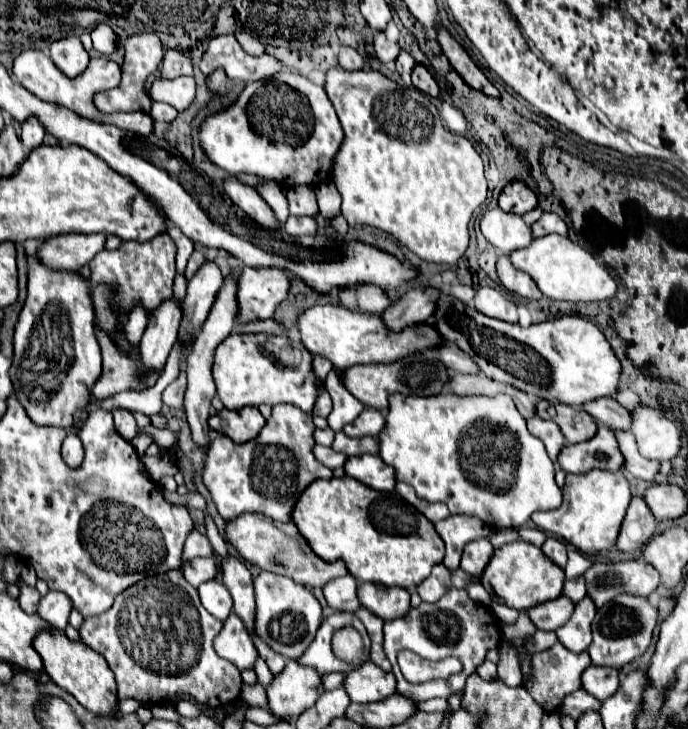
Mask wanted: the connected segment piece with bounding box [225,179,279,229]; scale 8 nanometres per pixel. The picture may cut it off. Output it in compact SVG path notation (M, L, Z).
M227 179L225 181L225 193L231 197L231 201L247 213L253 221L259 221L265 229L279 229L279 221L273 213L273 209L267 205L267 201L249 185L237 181L237 179Z

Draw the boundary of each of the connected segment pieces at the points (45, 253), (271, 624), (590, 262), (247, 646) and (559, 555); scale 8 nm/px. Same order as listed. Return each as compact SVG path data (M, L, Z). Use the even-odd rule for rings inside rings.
M65 233L45 241L35 255L51 269L81 269L105 249L101 233Z
M261 571L253 581L255 599L257 599L257 635L279 655L289 659L299 659L307 645L313 641L319 625L321 625L321 605L315 595L303 585L269 571Z
M545 235L541 239L533 239L529 247L517 249L511 255L511 263L533 277L541 293L549 299L559 301L601 301L611 299L617 291L615 281L611 279L605 265L601 265L589 251L573 243L563 235Z
M231 613L223 623L221 633L215 637L215 651L219 657L231 661L239 671L253 669L257 661L257 649L243 625L243 621Z
M547 537L547 541L543 543L543 553L551 559L551 561L555 561L559 567L565 567L565 563L567 563L567 549L565 549L565 545L559 541L559 539L555 539L555 537Z

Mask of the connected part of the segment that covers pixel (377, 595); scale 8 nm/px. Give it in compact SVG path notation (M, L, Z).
M359 583L357 597L365 609L369 609L385 621L403 617L411 609L407 589L387 589L385 585Z

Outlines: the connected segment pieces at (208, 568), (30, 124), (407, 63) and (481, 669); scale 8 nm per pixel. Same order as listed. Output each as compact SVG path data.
M197 557L197 559L189 561L189 563L185 563L185 565L181 567L181 571L183 571L185 579L187 579L193 587L199 587L201 583L215 579L215 575L217 575L217 571L219 571L219 563L217 563L215 557L207 557L207 559Z
M29 117L27 121L23 121L21 129L23 129L21 139L29 149L35 149L35 147L39 147L43 143L45 129L43 129L43 123L37 117Z
M402 51L396 59L396 70L402 79L400 84L405 88L412 86L411 73L415 65L414 58L407 51Z
M485 660L483 664L477 667L476 672L485 680L491 680L497 678L497 666L489 660Z

